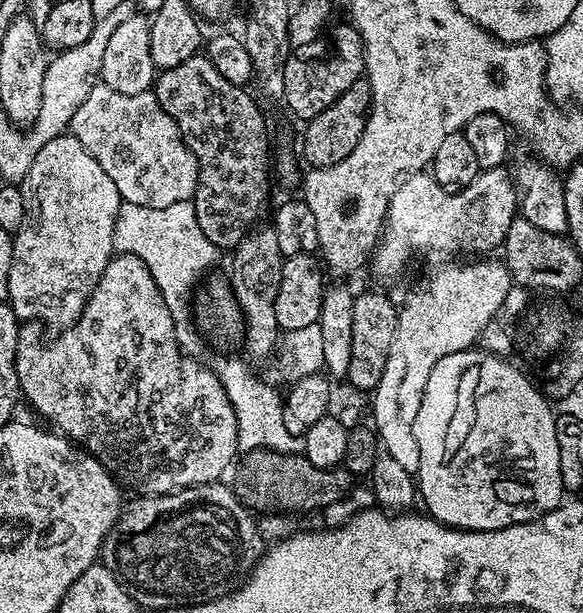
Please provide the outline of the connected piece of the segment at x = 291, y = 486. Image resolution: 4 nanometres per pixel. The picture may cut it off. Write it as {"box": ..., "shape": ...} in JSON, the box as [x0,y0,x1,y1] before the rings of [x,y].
{"box":[235,448,355,512],"shape":[[[258,448],[248,451],[244,457],[241,467],[237,470],[235,493],[246,507],[257,512],[321,512],[329,504],[347,498],[355,486],[354,475],[350,474],[344,465],[316,467],[311,464],[311,460],[305,458],[304,453],[284,454],[278,450]]]}

